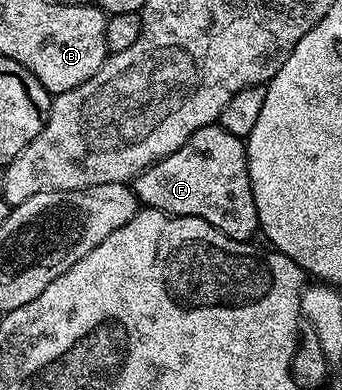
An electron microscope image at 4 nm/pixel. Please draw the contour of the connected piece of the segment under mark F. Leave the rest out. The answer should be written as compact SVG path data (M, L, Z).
M217 122L197 130L185 146L150 164L135 177L133 191L142 207L161 210L170 216L201 218L234 240L250 241L254 237L251 235L259 232L244 137L229 134Z

